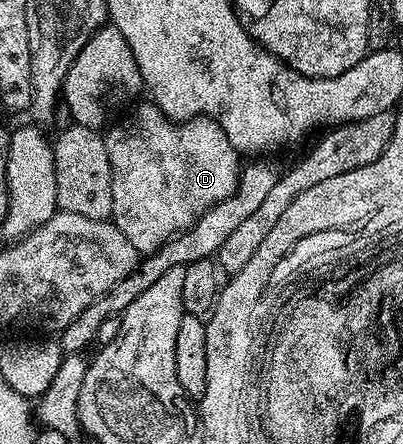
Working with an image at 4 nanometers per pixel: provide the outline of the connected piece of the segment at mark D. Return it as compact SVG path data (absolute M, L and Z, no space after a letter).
M151 102L140 104L129 116L123 116L124 115L121 115L119 117L121 120L118 122L116 120L115 123L107 129L109 132L105 131L103 133L106 154L110 154L110 174L112 175L112 215L110 219L112 223L118 226L118 230L122 230L122 234L126 234L126 238L130 238L130 243L134 245L136 253L147 254L158 250L168 240L171 240L172 237L184 232L195 220L200 218L202 213L210 210L210 206L214 206L218 202L230 198L230 194L236 192L236 187L240 181L242 156L230 142L230 138L226 138L226 130L222 130L222 126L218 126L218 122L211 120L209 116L194 116L191 120L177 122L164 116L160 107Z

